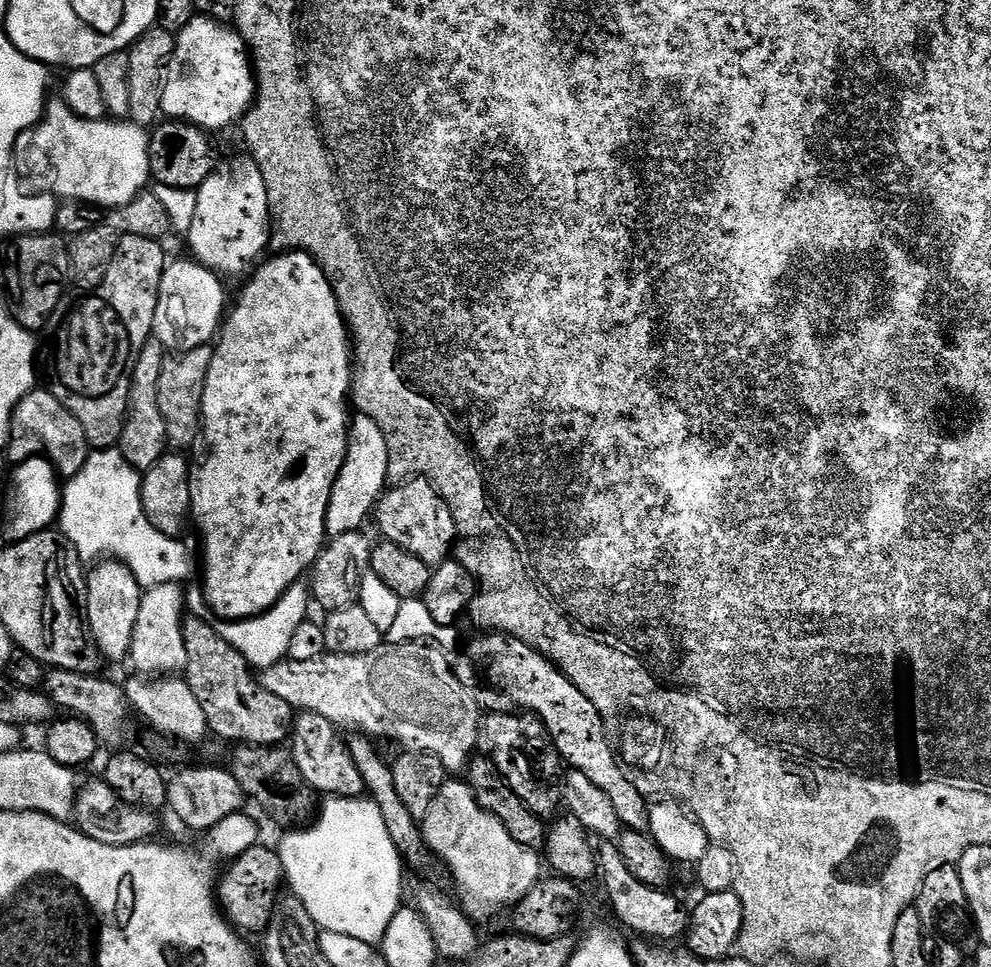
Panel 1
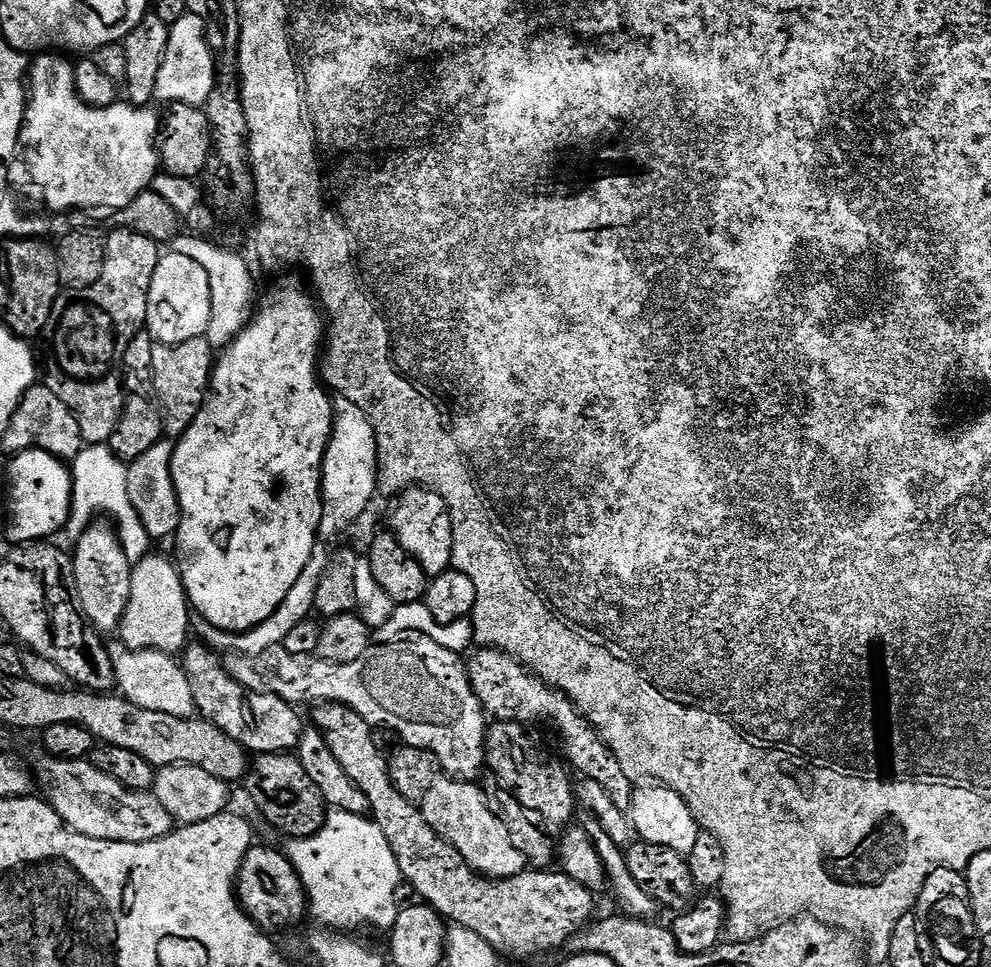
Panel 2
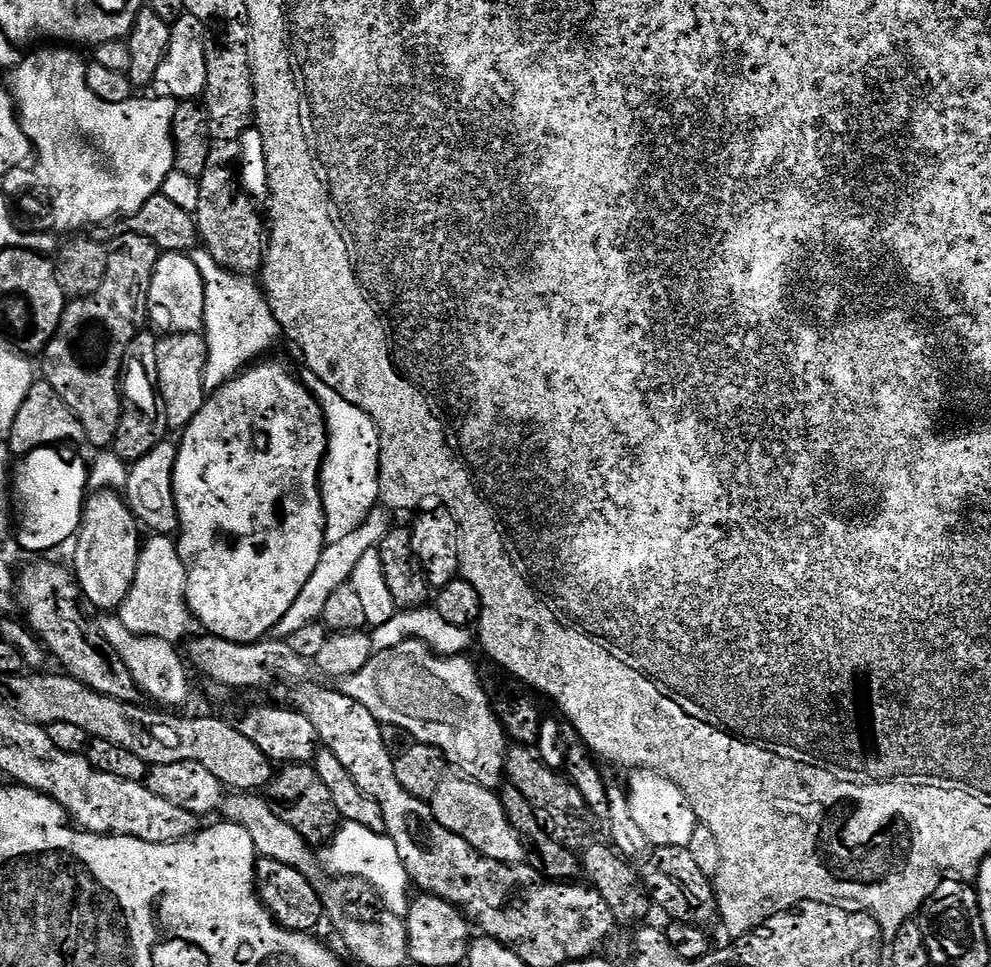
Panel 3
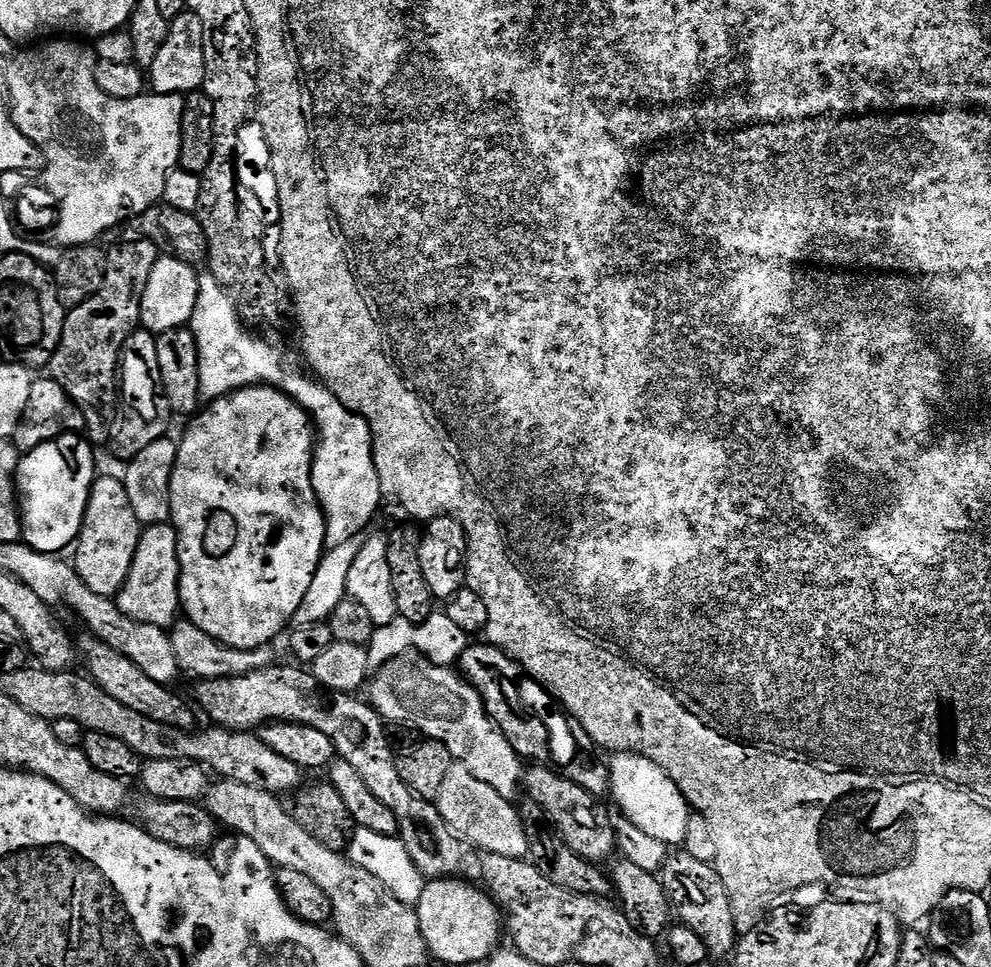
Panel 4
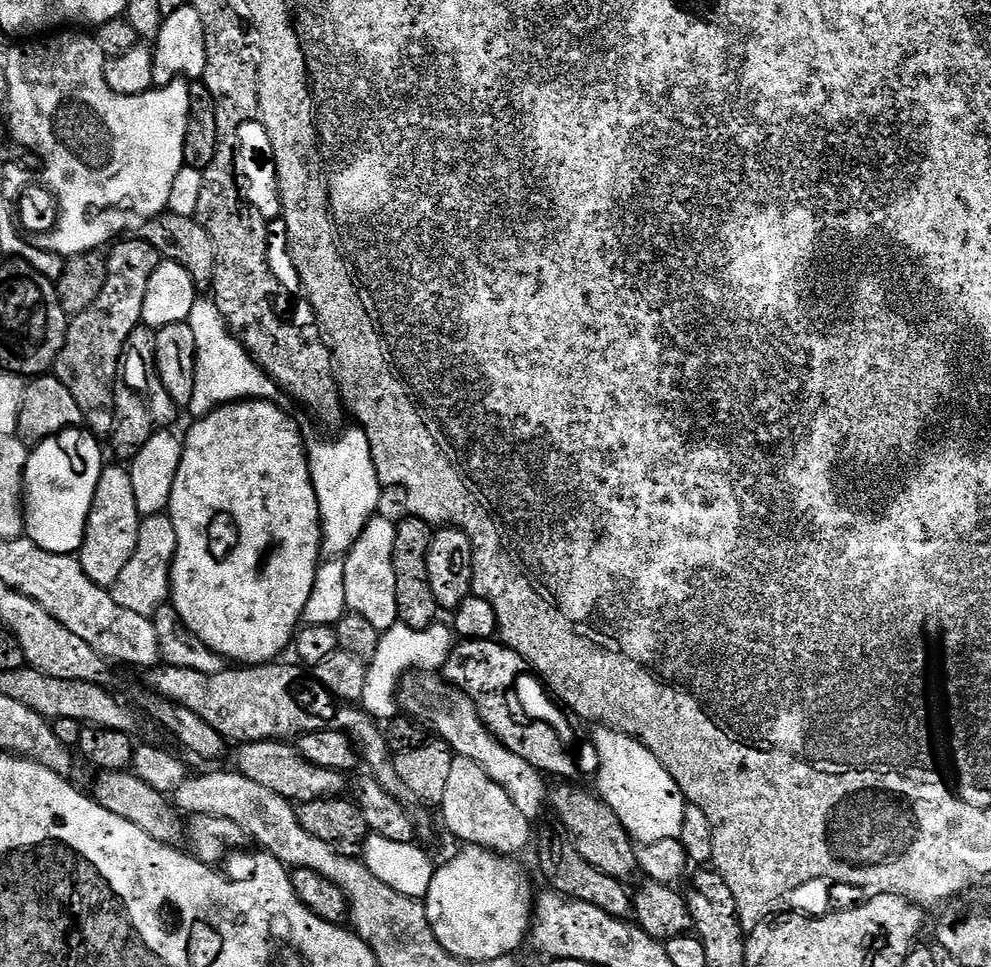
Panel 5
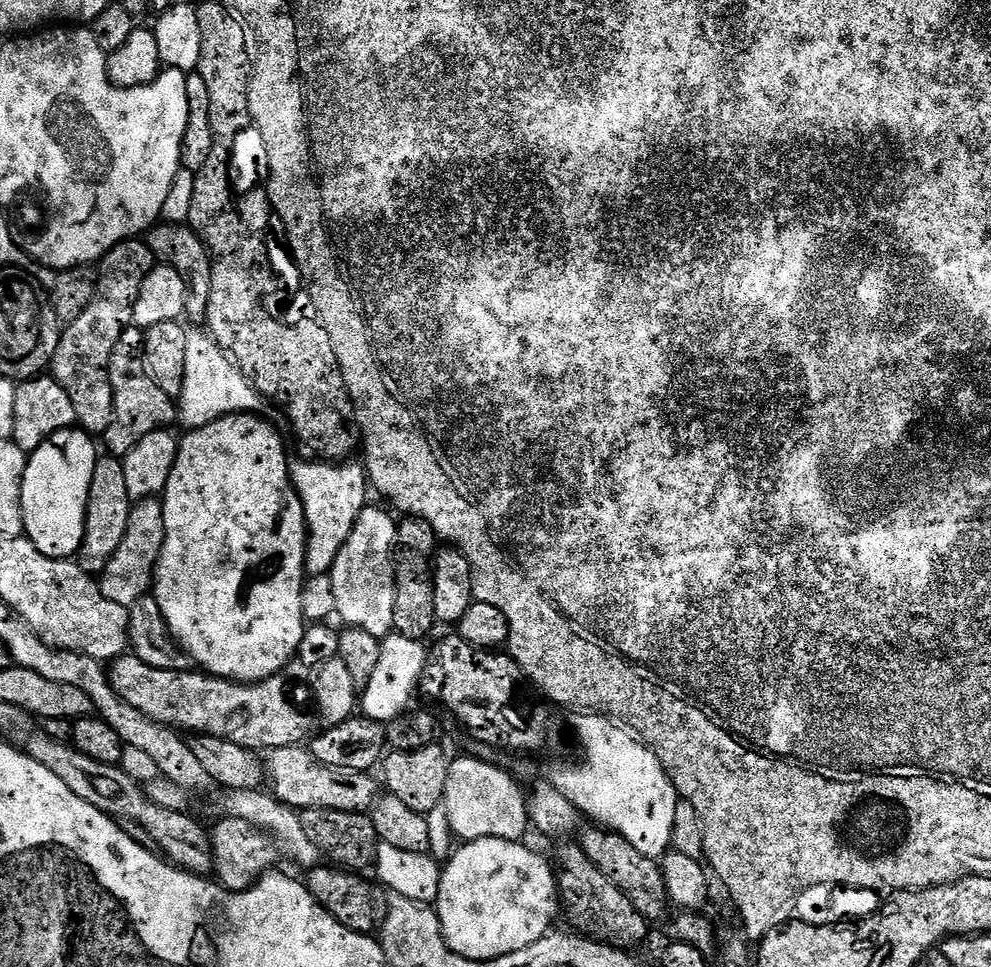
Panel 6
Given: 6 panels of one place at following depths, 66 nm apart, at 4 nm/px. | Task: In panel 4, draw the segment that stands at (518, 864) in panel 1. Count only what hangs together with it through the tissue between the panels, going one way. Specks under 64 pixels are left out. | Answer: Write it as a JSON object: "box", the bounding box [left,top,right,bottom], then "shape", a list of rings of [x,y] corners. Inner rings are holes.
{"box":[438,762,529,860],"shape":[[[458,762],[453,763],[450,774],[446,774],[446,782],[442,782],[438,807],[440,818],[447,822],[449,828],[475,848],[515,860],[529,855],[528,831],[524,828],[517,805],[502,798],[502,794],[486,786],[486,782],[478,782],[478,778],[474,778],[474,774],[467,772]]]}

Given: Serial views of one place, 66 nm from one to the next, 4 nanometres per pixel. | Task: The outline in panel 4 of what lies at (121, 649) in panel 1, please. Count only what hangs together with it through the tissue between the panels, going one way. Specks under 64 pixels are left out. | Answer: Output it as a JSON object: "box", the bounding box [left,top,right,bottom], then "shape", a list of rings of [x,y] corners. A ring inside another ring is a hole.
{"box":[74,475,142,598],"shape":[[[97,475],[92,481],[80,538],[74,545],[74,567],[78,578],[82,578],[94,594],[115,598],[130,574],[130,566],[134,566],[141,531],[142,525],[134,514],[134,506],[130,506],[130,494],[126,494],[123,479],[119,475]]]}

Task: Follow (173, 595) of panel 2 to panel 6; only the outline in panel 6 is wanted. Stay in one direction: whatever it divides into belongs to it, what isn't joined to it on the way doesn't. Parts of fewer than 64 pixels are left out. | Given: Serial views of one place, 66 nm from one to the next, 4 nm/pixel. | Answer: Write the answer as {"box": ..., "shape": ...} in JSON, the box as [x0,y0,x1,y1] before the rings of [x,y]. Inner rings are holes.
{"box":[99,498,166,606],"shape":[[[156,498],[139,501],[133,507],[130,526],[126,530],[126,538],[122,538],[122,546],[118,546],[118,550],[104,567],[102,579],[99,581],[102,594],[110,598],[110,602],[118,602],[125,606],[139,604],[149,595],[153,587],[156,579],[156,563],[165,542],[166,518],[163,503]]]}

